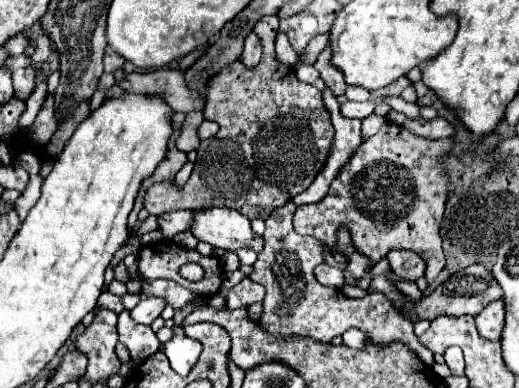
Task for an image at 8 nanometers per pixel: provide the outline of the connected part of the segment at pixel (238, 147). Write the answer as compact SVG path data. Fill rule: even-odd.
M265 16L255 24L255 34L261 36L263 42L263 60L253 66L245 68L241 60L235 60L233 64L225 66L217 74L213 74L207 82L207 106L205 106L205 118L219 124L217 136L203 140L199 146L199 158L195 162L193 174L183 186L183 190L177 190L175 184L153 184L143 200L143 208L149 214L165 214L179 208L207 208L207 206L227 206L249 220L253 218L267 218L277 206L283 206L287 200L291 200L295 194L309 188L309 184L315 180L319 168L323 166L323 160L327 158L327 148L331 146L333 126L331 126L331 114L323 106L321 92L311 86L297 80L295 70L287 68L277 62L273 42L279 34L279 18Z

